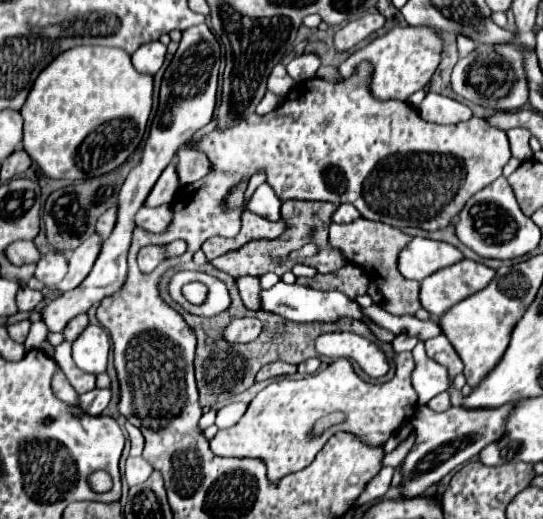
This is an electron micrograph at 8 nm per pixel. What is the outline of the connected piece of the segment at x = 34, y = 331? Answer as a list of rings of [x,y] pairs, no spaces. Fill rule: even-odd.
[[[40,319],[40,321],[34,321],[34,323],[32,323],[32,329],[30,329],[30,333],[28,333],[26,341],[24,341],[24,347],[26,347],[28,351],[30,351],[30,347],[40,347],[42,341],[46,339],[46,335],[48,335],[46,323],[42,323],[42,319]]]

